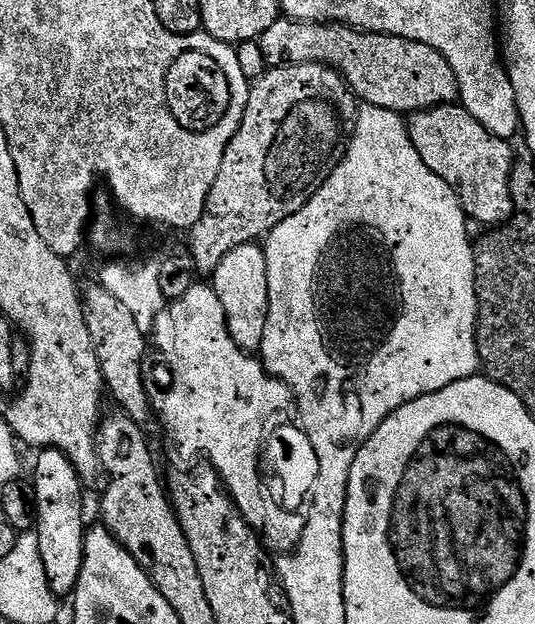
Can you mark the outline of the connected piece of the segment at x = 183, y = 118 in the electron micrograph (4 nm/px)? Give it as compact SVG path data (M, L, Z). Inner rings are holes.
M181 49L181 53L169 61L169 69L165 69L165 109L169 109L169 117L177 121L177 129L185 129L185 133L193 133L193 137L205 137L205 133L213 133L213 129L225 121L225 113L233 109L233 85L229 85L225 69L221 69L209 53Z

